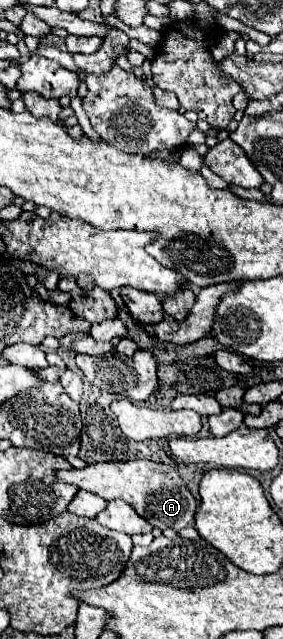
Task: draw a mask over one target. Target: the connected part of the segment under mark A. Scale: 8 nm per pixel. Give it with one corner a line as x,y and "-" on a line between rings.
126,461
126,463
94,463
86,469
70,469
70,471
58,471
58,479
70,485
76,485
78,489
90,491
100,495
106,501
124,499
130,503
138,515
142,515
150,525
158,529
174,529
182,531
186,527
194,525
196,515
196,499
184,485
180,473
174,467
168,467
164,463
156,461

